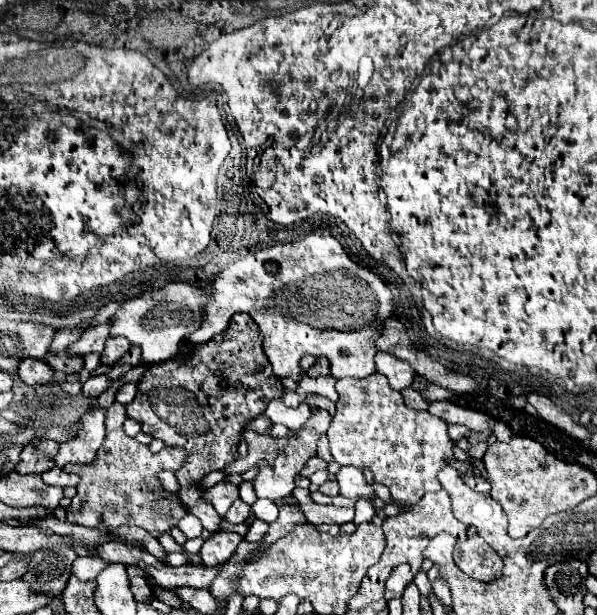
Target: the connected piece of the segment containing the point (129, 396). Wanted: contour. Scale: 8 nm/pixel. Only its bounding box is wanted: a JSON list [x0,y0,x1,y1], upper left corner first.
[115,384,137,404]

